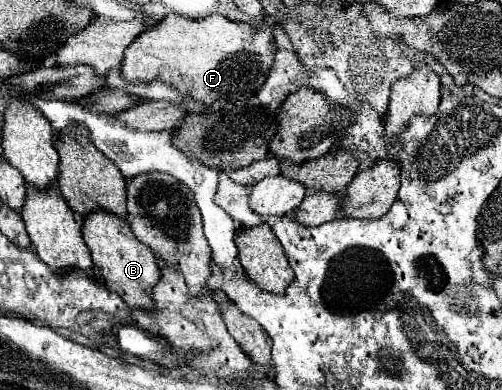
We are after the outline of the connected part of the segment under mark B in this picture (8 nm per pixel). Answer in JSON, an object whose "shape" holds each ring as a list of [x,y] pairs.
{"shape":[[[96,210],[84,218],[82,236],[84,236],[86,246],[90,248],[92,262],[98,276],[112,290],[116,290],[124,300],[128,300],[128,306],[152,310],[150,292],[152,292],[152,286],[160,280],[158,264],[156,264],[154,252],[132,234],[128,222],[112,212]]]}

